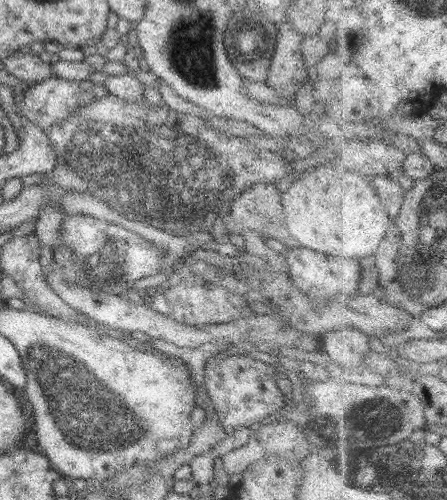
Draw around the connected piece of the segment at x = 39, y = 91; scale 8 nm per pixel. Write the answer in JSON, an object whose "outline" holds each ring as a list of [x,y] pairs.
{"outline":[[[52,76],[35,83],[34,86],[25,91],[25,94],[20,94],[19,96],[23,97],[18,97],[16,101],[21,105],[21,109],[18,109],[21,111],[21,115],[31,118],[36,126],[43,129],[52,124],[64,122],[78,107],[107,94],[103,84],[99,86],[94,85],[89,80],[75,81]]]}

